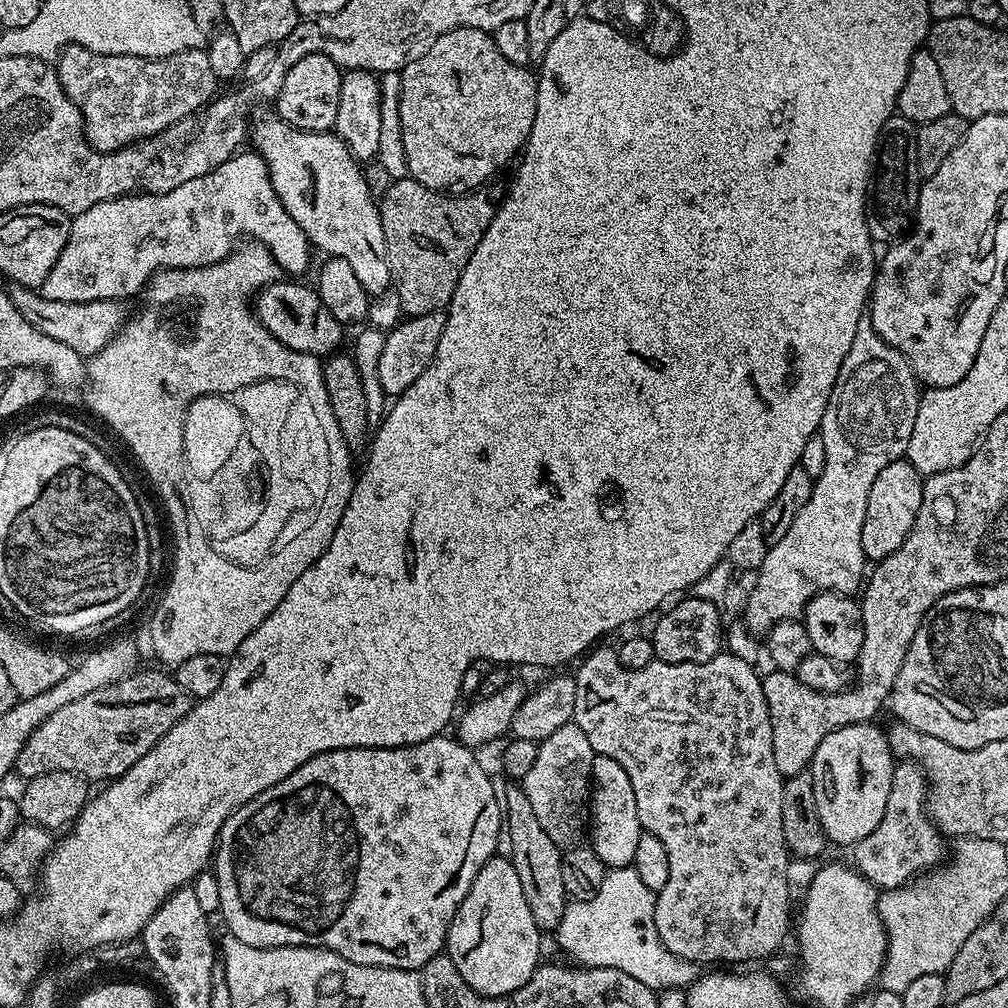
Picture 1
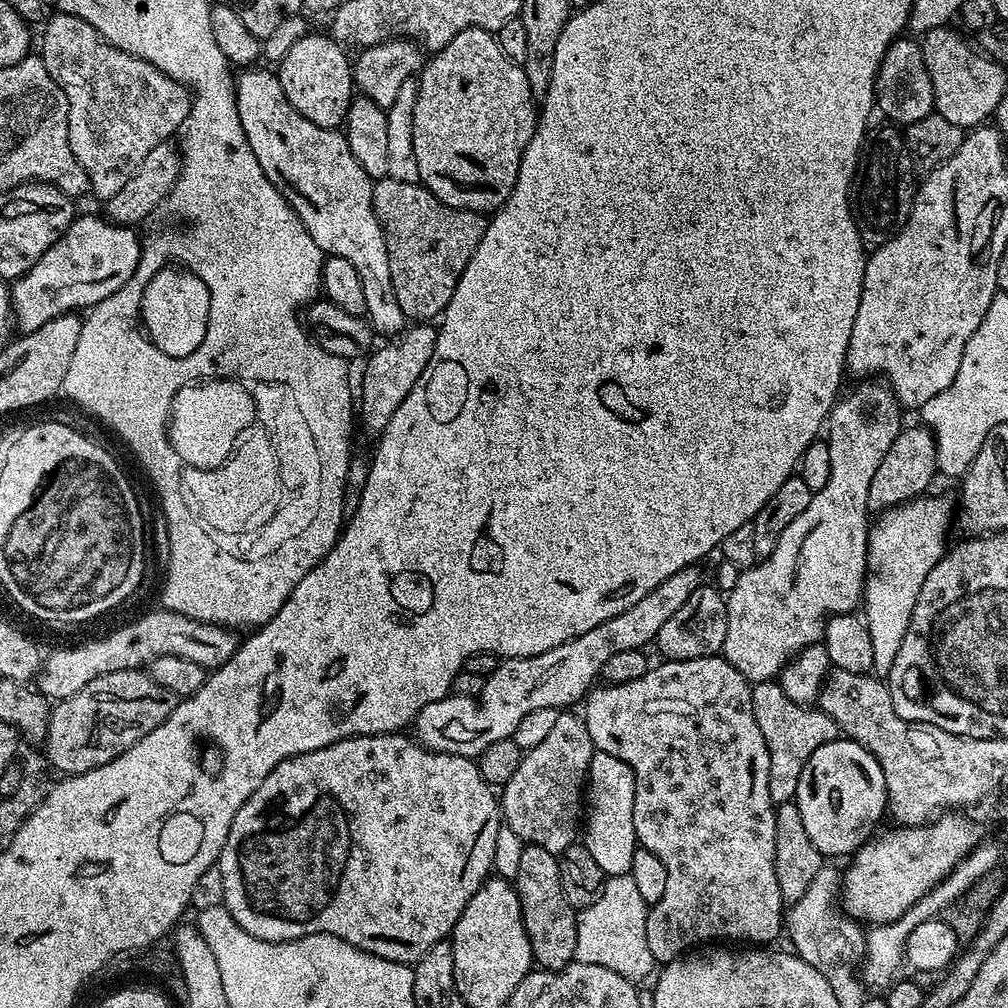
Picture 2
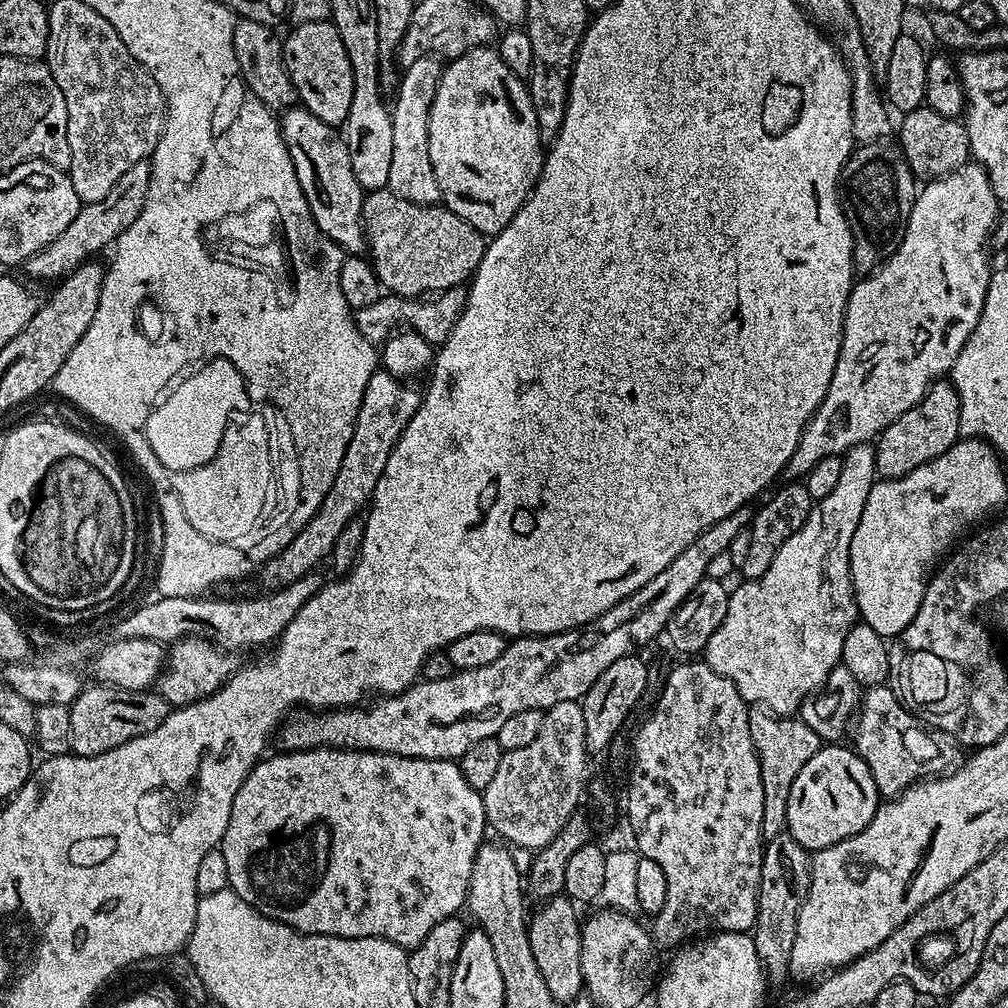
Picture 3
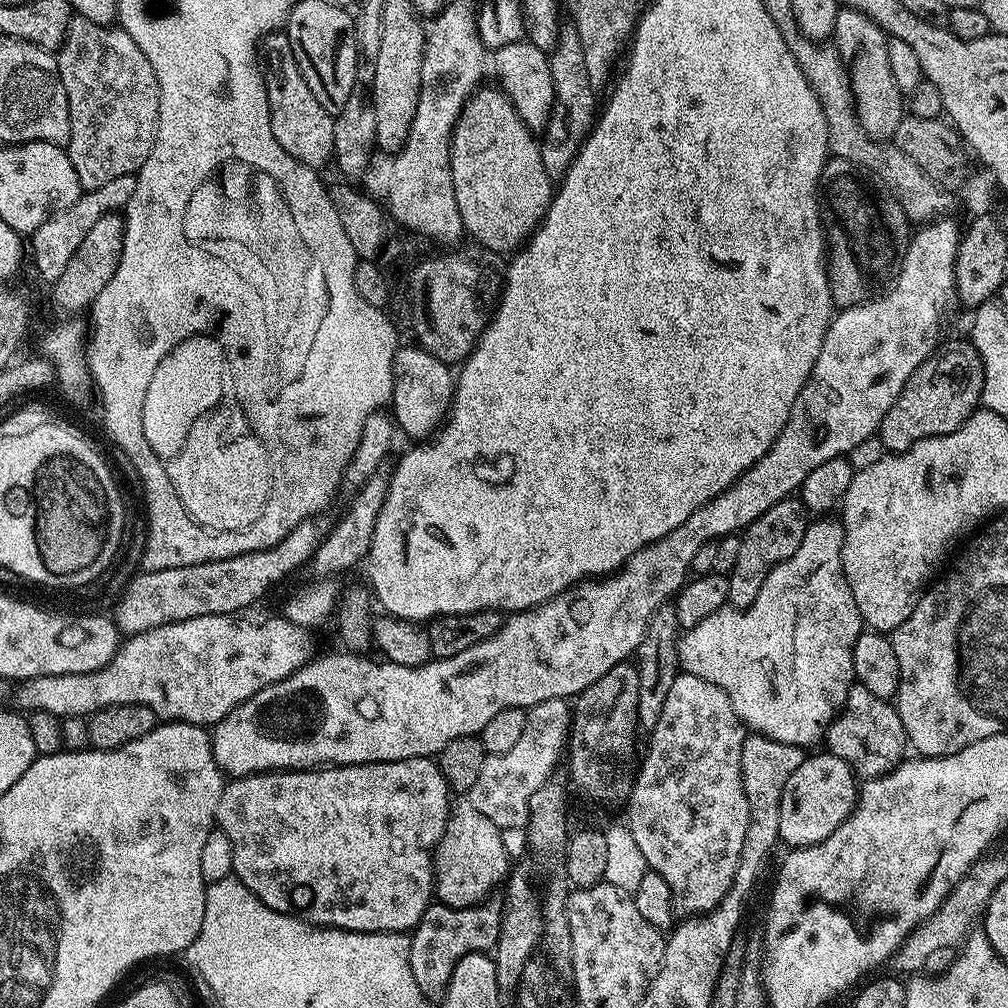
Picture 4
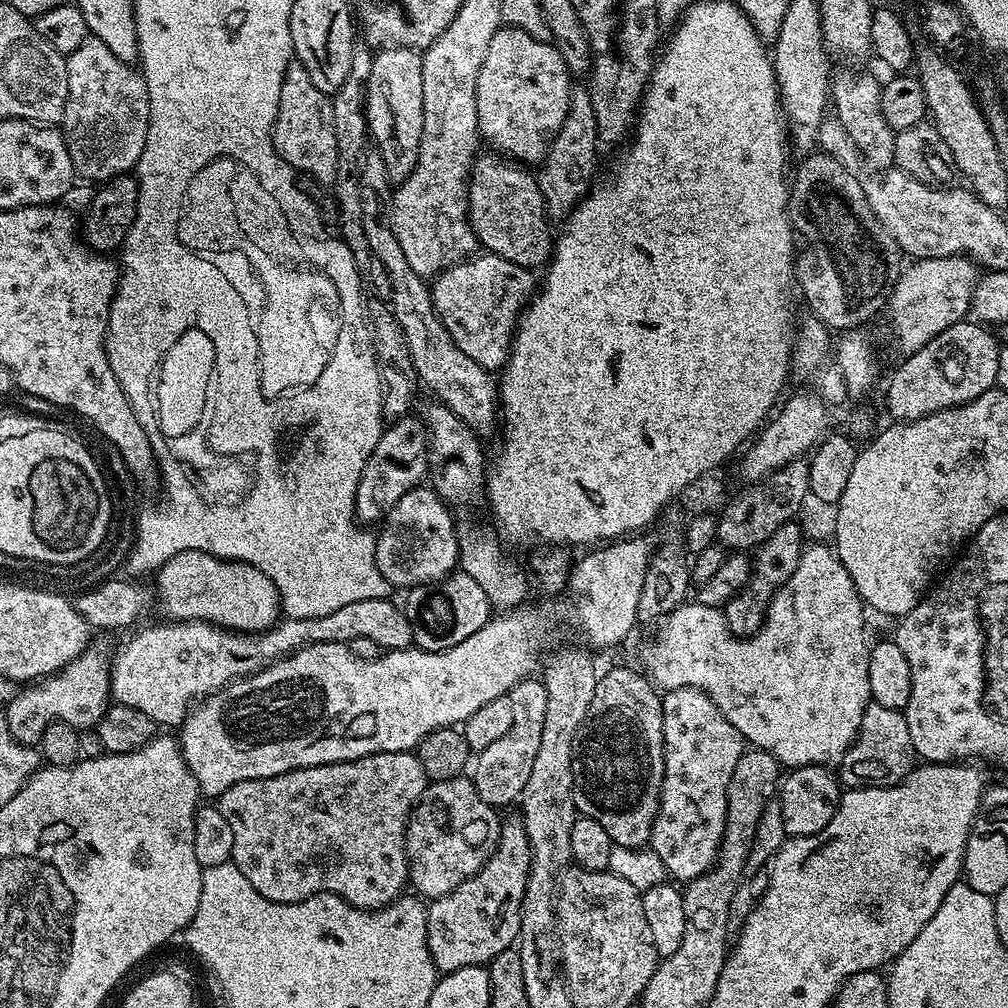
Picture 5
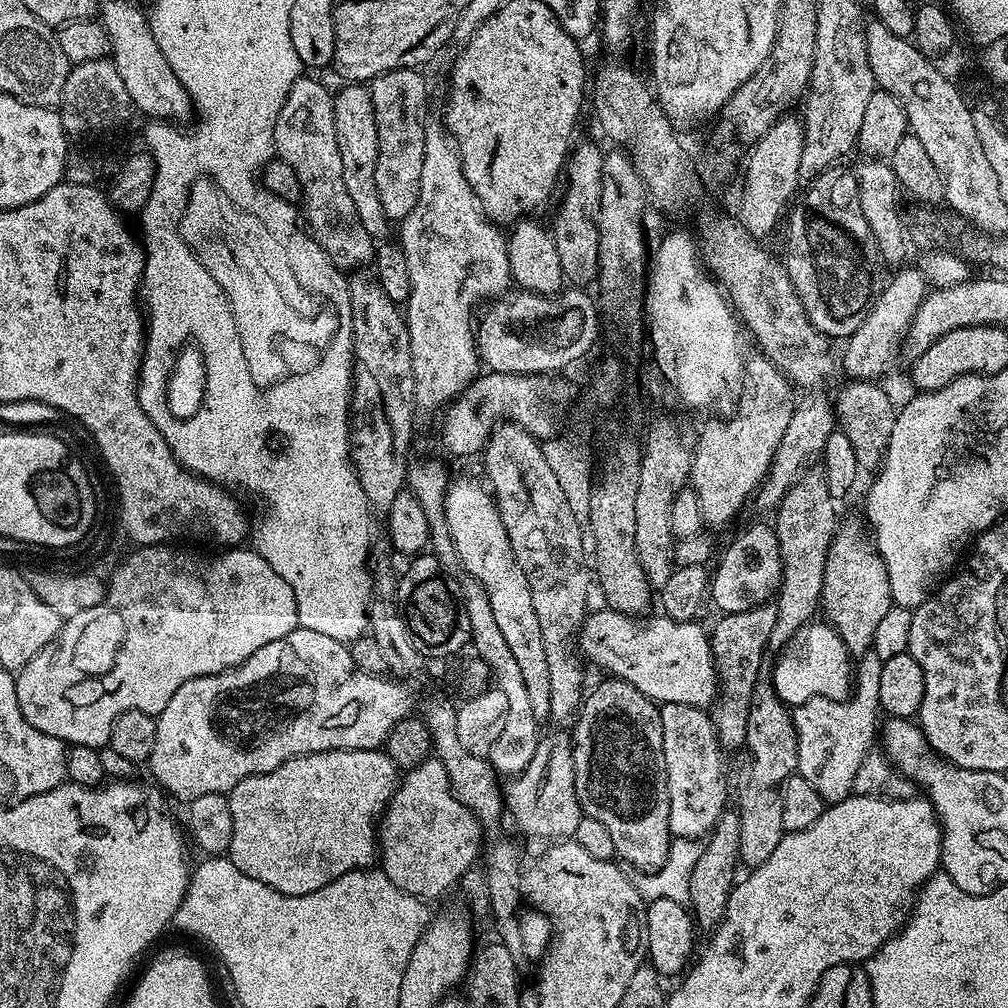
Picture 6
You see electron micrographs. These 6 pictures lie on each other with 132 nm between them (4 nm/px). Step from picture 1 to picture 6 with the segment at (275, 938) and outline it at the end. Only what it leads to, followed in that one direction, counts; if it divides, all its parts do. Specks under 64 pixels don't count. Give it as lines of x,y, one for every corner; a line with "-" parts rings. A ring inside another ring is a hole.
375,748
296,756
274,770
247,776
227,793
230,818
234,818
234,838
230,838
227,855
242,874
287,896
310,894
342,874
371,869
378,860
378,825
401,779
401,769
384,750

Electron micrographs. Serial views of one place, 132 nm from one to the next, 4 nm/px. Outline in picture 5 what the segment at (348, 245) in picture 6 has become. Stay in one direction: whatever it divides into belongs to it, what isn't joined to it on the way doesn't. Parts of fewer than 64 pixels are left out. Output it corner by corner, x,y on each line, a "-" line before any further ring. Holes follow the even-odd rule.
299,62
288,65
282,78
282,94
278,98
276,125
272,127
272,142
276,151
297,173
316,181
317,185
331,185
338,170
338,146
334,138
334,110
332,96
318,90
310,82
310,74

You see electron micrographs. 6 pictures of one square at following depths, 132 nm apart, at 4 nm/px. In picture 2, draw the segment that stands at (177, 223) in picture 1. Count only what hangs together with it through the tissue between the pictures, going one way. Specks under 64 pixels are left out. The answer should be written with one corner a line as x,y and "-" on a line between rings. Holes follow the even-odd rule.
77,215
58,242
26,274
11,281
14,324
21,333
38,330
38,326
68,312
93,308
126,286
140,261
141,237
136,237
135,227
114,224
100,216

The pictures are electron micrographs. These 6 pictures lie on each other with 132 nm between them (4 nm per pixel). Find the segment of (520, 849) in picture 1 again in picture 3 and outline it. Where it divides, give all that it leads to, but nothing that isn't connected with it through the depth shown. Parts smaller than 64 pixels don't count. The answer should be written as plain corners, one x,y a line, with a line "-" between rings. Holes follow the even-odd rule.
563,894
543,901
539,907
536,913
531,913
528,922
530,950
534,950
534,962
538,962
538,971
557,1005
568,1006
585,991
580,937
582,920
576,917
577,905

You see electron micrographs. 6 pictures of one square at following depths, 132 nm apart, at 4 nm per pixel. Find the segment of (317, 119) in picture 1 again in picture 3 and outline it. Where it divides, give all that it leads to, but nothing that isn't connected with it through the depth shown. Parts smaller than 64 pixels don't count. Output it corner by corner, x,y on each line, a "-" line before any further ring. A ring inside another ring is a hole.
331,19
297,24
291,30
293,32
282,40
284,65
296,88
299,103
322,122
343,125
346,114
350,114
354,74
350,70
350,58
346,58
346,46
342,46
342,38
338,38
338,30

